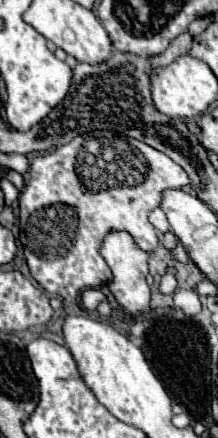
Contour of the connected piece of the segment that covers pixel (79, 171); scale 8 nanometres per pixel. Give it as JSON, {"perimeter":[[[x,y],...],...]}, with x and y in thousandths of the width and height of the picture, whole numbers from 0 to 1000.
{"perimeter":[[[367,308],[321,322],[312,336],[266,336],[248,349],[165,358],[138,381],[138,409],[119,413],[110,436],[92,441],[92,555],[110,559],[110,582],[138,623],[229,674],[275,674],[312,692],[358,692],[376,664],[459,660],[495,651],[495,642],[514,642],[514,619],[459,582],[459,559],[495,532],[578,527],[606,537],[624,564],[661,568],[670,578],[697,578],[725,564],[725,537],[697,509],[679,505],[688,482],[734,468],[743,441],[761,432],[835,432],[872,422],[853,390],[817,372],[651,322],[550,313],[477,322],[477,331],[505,331],[505,363],[486,345],[468,349],[468,358],[394,349],[385,331],[422,313],[431,308]]]}

